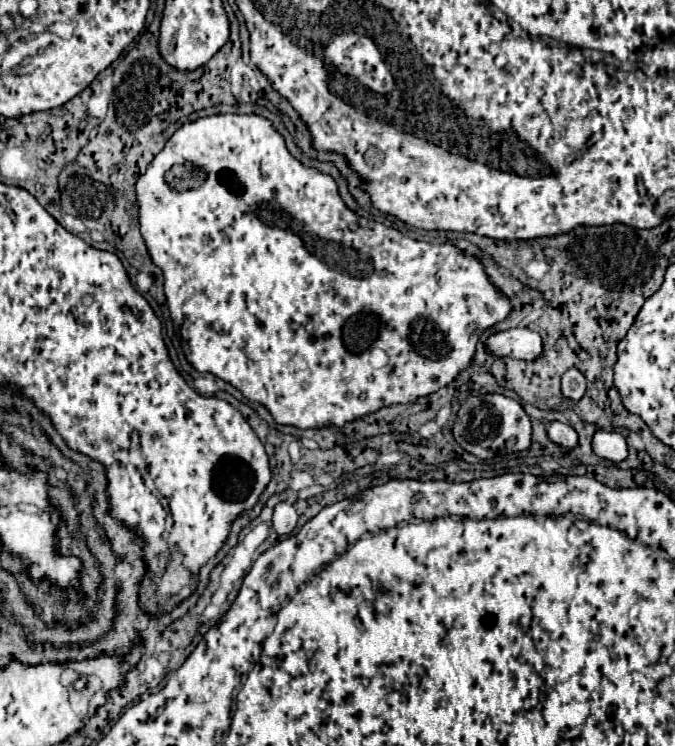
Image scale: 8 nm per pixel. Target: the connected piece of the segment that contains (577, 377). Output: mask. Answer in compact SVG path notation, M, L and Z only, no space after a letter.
M569 368L561 380L561 392L569 400L579 400L585 394L585 378L577 368Z

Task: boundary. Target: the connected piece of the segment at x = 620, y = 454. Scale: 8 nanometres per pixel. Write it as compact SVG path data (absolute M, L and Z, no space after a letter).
M597 430L595 436L593 436L593 452L599 458L617 464L617 462L627 458L627 444L625 444L625 438L619 432Z

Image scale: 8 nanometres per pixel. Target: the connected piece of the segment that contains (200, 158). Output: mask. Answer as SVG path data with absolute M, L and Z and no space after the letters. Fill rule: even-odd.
M217 114L199 118L197 122L183 124L165 144L165 148L153 158L147 172L137 180L137 202L139 202L139 224L141 236L153 262L165 274L165 296L171 312L171 320L179 326L181 338L185 340L185 356L199 372L211 372L217 378L233 384L245 398L263 404L275 418L277 424L291 424L297 428L321 428L321 426L343 426L355 418L375 412L391 404L409 404L421 396L429 396L439 388L451 384L455 376L465 370L473 358L475 344L481 334L495 322L503 320L511 302L501 294L487 278L483 264L459 252L453 244L429 244L405 238L395 228L385 228L373 220L361 218L351 212L337 194L337 184L331 176L319 174L315 168L305 168L285 148L285 140L277 134L269 120L261 116L237 116ZM175 164L193 164L201 170L201 184L197 188L175 192L165 180L165 172ZM373 316L373 322L365 322ZM371 348L381 348L387 354L387 364L375 368L369 362Z

